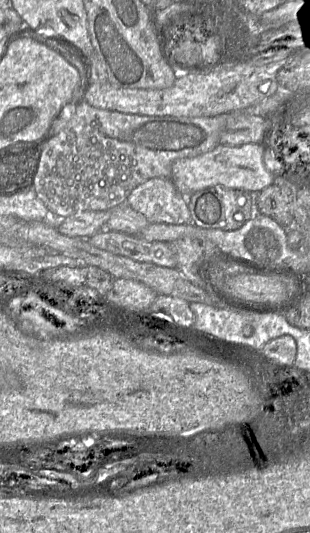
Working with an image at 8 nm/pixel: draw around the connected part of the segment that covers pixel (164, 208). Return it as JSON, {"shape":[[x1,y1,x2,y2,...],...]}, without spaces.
{"shape":[[170,178,147,180,131,191,125,203,150,223,192,223,188,198,176,189]]}

